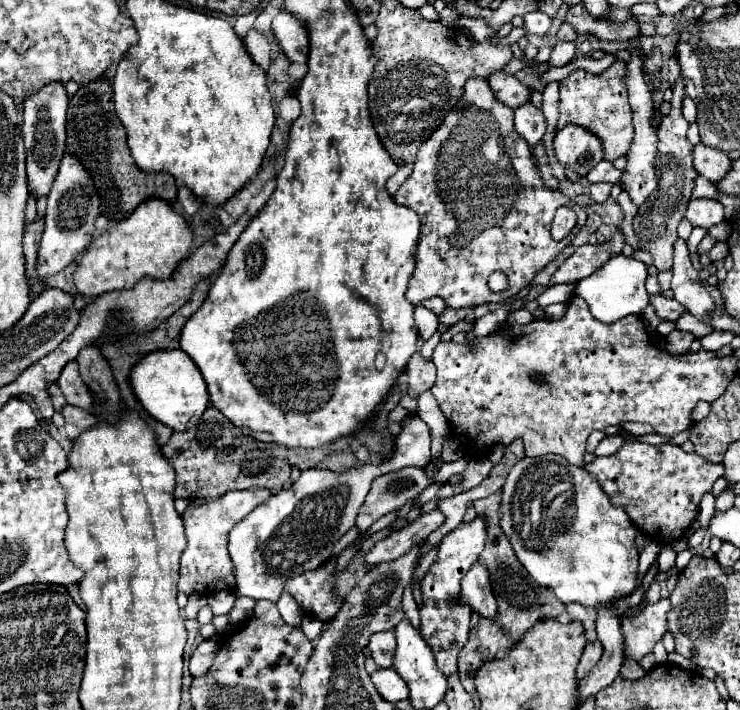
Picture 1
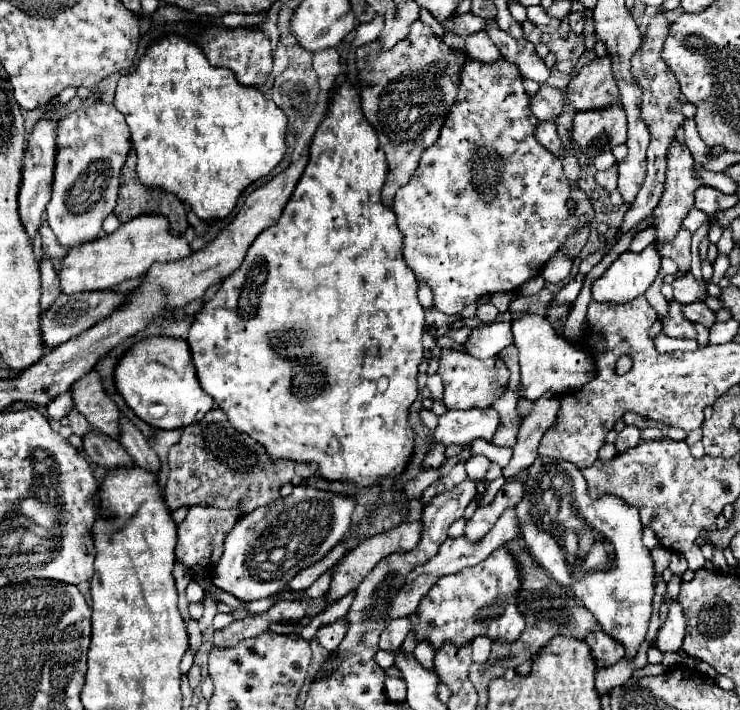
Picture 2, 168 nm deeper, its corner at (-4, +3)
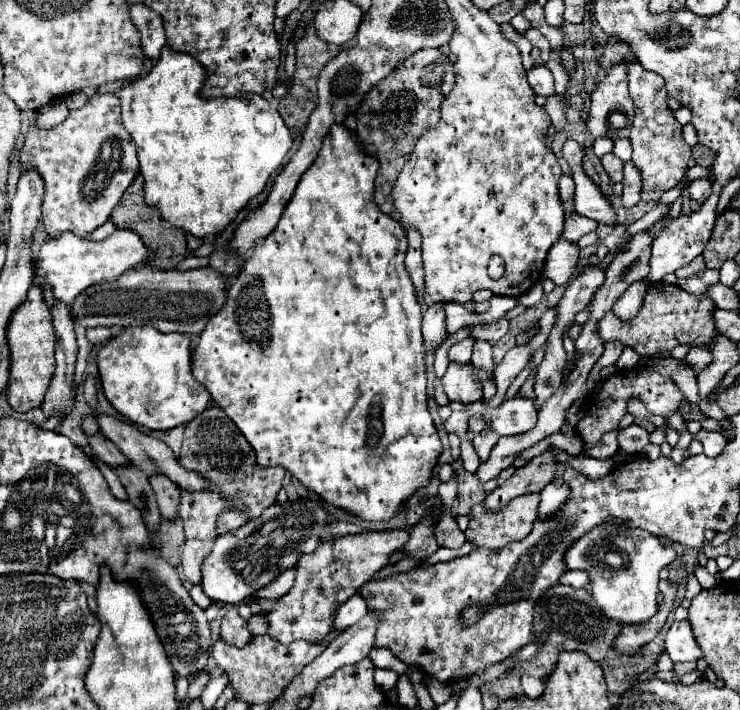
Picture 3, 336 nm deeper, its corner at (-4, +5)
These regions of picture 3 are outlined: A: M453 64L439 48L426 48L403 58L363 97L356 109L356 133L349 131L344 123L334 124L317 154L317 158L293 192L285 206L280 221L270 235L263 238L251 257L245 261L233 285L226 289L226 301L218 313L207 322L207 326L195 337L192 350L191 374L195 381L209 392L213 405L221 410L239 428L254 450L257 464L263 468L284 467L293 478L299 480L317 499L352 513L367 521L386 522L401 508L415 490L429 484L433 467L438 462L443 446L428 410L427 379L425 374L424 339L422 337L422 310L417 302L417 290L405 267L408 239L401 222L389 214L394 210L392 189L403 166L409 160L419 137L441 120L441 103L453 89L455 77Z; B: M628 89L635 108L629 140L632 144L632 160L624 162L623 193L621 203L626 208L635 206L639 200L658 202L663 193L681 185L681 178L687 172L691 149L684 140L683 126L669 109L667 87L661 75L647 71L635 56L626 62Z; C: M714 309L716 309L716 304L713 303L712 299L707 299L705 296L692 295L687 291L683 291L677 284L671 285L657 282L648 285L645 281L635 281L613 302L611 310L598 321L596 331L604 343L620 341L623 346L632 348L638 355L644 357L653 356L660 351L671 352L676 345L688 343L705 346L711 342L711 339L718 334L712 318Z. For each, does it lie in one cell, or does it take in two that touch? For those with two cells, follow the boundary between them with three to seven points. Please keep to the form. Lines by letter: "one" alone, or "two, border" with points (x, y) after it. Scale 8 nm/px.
A: two, border (357, 131), (363, 150), (378, 162), (373, 182), (373, 200), (388, 215)
B: two, border (632, 160), (638, 168), (640, 175), (641, 199)
C: two, border (649, 285), (646, 289), (646, 295), (641, 308), (629, 321), (620, 319), (610, 311)

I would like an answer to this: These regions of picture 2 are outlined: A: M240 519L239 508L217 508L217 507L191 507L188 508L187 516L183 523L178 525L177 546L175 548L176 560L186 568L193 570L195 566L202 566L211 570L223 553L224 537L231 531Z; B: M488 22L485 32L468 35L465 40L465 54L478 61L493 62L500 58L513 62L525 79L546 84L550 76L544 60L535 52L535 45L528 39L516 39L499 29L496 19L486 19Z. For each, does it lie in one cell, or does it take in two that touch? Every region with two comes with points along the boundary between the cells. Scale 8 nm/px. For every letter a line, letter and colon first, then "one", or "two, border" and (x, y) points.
A: one
B: two, border (485, 31), (494, 44), (502, 57)

